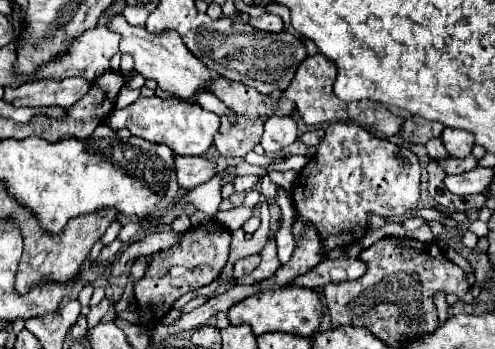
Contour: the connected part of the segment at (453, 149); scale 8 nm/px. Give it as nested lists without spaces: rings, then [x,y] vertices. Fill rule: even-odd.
[[[444,129],[442,135],[442,145],[446,147],[448,155],[452,157],[468,157],[472,153],[474,145],[474,135],[462,129]]]

